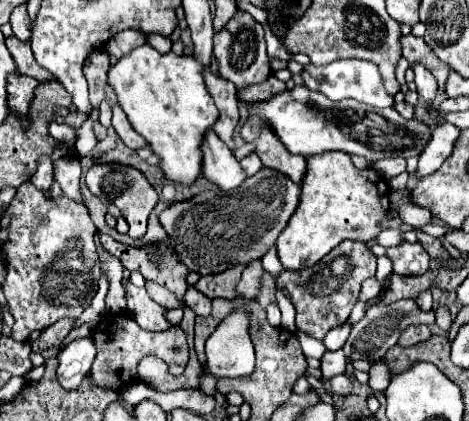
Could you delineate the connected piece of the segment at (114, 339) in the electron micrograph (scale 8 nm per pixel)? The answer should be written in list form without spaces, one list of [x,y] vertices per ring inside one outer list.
[[[128,313],[104,315],[104,321],[98,323],[92,339],[96,343],[98,355],[94,359],[90,373],[98,385],[116,387],[116,379],[120,379],[122,383],[136,381],[136,365],[146,355],[154,355],[166,361],[172,375],[180,375],[188,363],[188,341],[180,327],[170,327],[166,331],[148,333],[148,331],[142,331]]]

